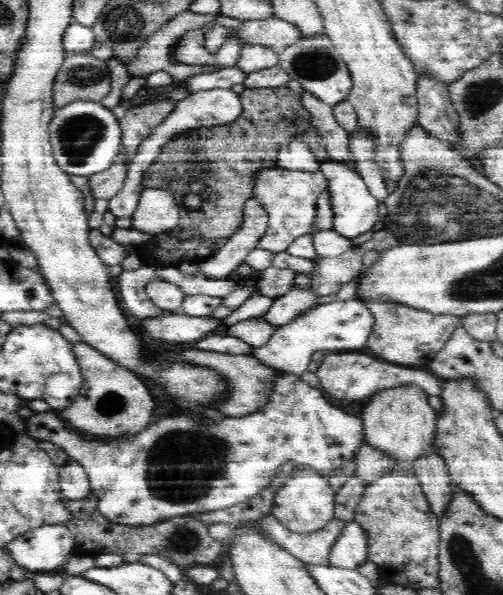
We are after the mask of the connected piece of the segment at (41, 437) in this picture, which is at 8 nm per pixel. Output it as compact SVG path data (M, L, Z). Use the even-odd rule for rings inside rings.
M279 371L278 375L282 376L275 382L274 396L270 399L266 406L256 410L255 414L245 417L224 417L218 419L217 422L208 422L207 426L199 427L193 423L191 418L186 415L171 415L164 417L160 421L152 421L150 426L143 430L142 435L132 439L132 443L88 443L88 439L80 439L81 435L72 435L73 431L64 431L65 423L60 423L60 419L56 419L57 415L53 411L38 412L34 416L25 419L25 433L33 439L56 446L56 448L66 453L68 458L78 461L82 468L88 474L91 493L98 499L99 510L104 517L110 521L121 524L122 526L151 526L152 524L166 521L170 518L176 518L179 515L193 514L200 512L218 511L227 507L232 507L236 503L243 503L246 499L251 499L254 495L260 494L265 488L270 486L272 479L276 478L276 474L281 471L285 463L293 463L294 469L311 469L318 474L322 474L325 478L334 474L341 467L350 463L356 457L356 453L360 446L363 445L363 421L360 416L348 415L342 409L330 404L326 400L322 390L310 386L307 382L302 381L298 375L289 374L286 371Z

